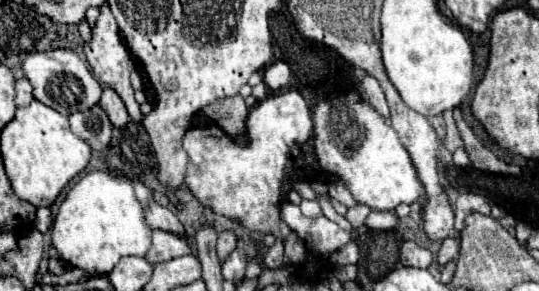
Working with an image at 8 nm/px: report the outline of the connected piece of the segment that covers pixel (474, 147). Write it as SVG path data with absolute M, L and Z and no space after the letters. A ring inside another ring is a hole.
M454 109L454 119L456 119L458 131L462 135L464 149L468 151L470 161L472 161L472 165L476 169L480 169L480 171L492 171L492 173L502 173L502 175L518 175L520 173L518 165L512 165L512 163L506 163L506 161L498 159L490 149L486 149L478 141L478 137L472 133L472 129L468 127L468 123L464 121L460 109Z

